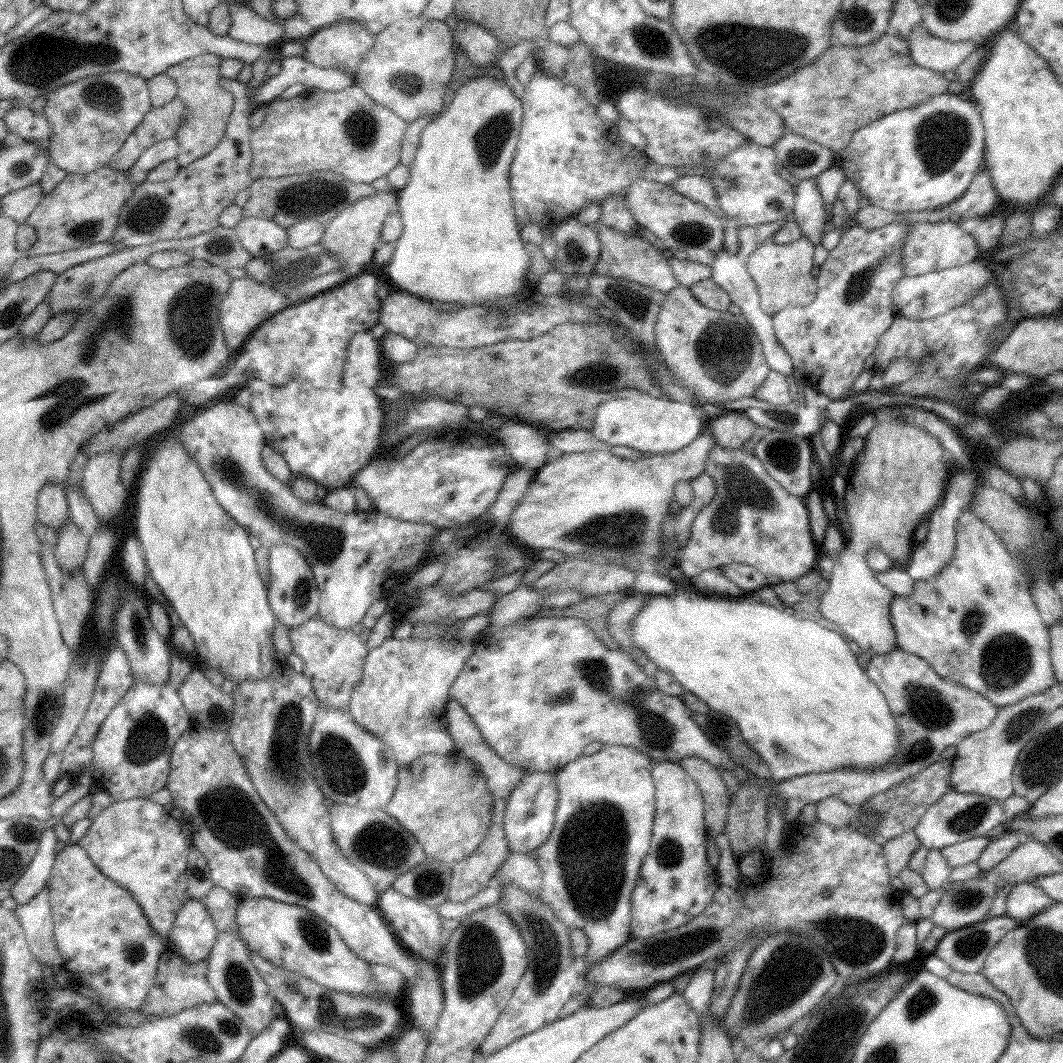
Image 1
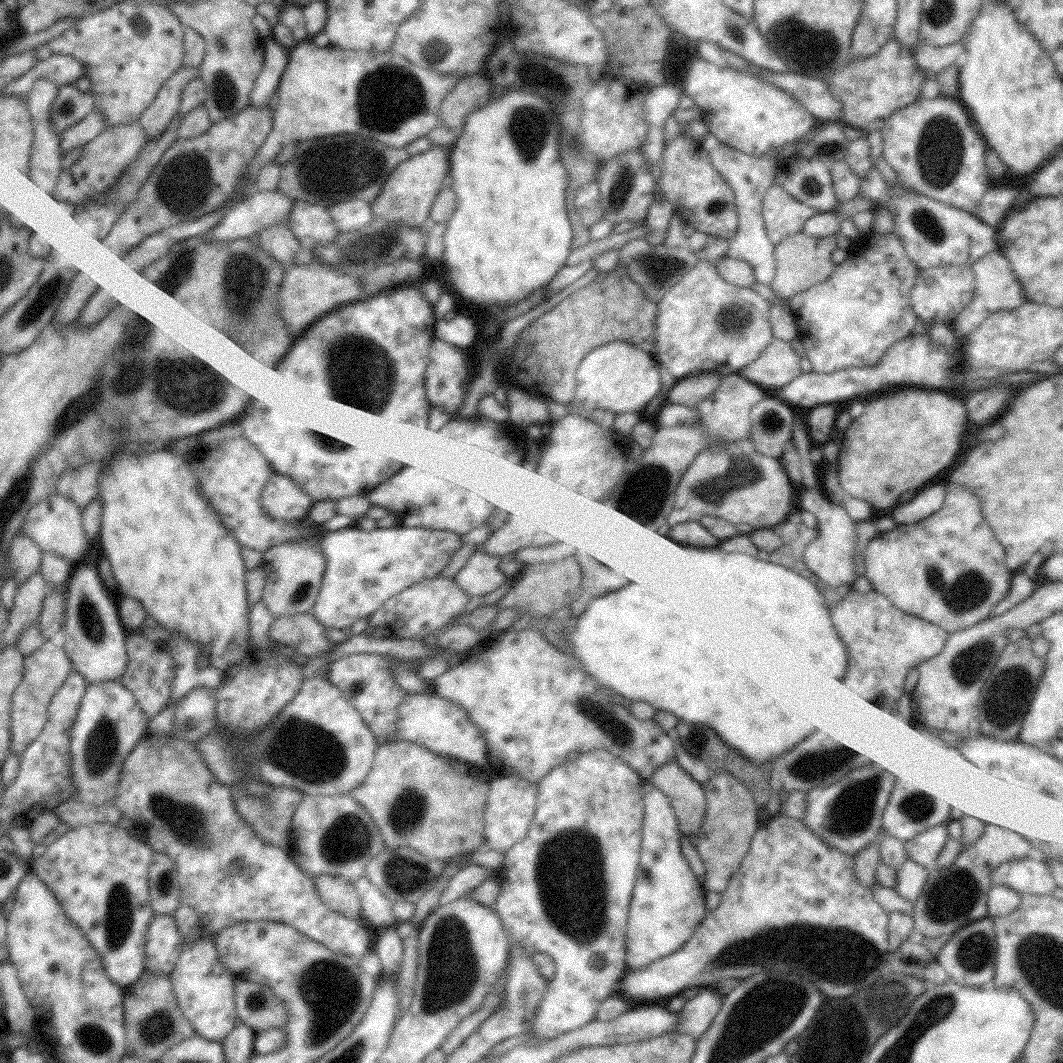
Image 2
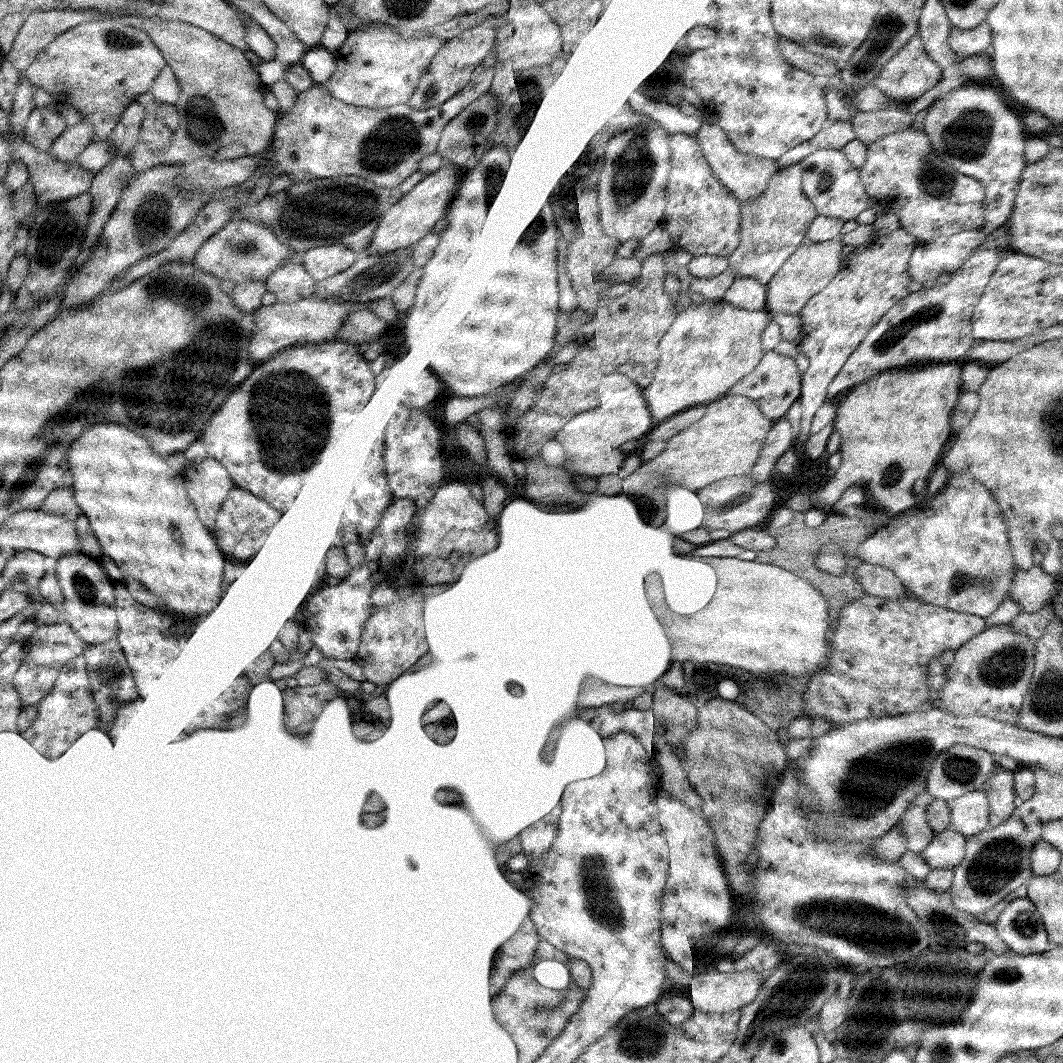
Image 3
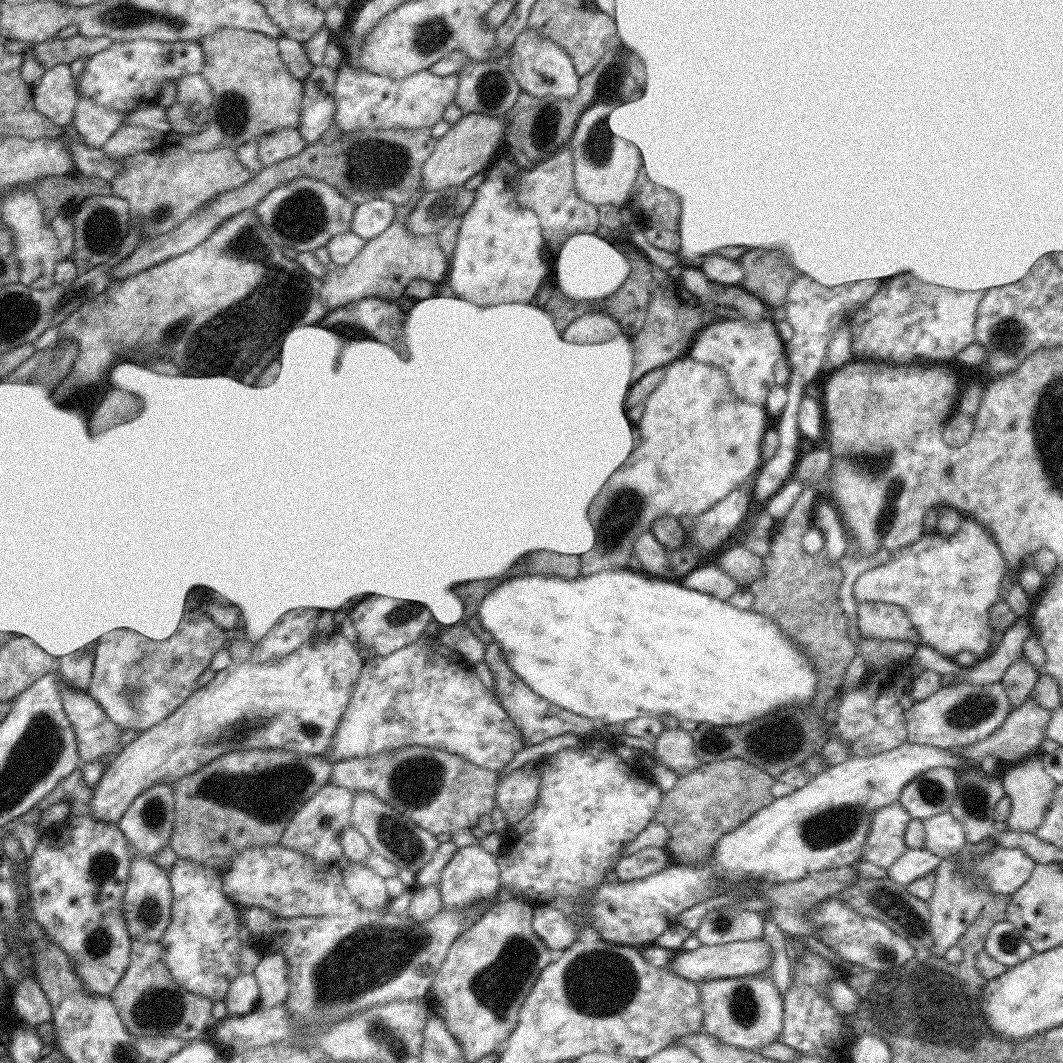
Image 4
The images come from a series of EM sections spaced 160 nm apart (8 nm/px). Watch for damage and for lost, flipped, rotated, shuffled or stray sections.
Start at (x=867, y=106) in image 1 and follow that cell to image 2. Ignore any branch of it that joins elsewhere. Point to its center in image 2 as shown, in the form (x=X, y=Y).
(x=869, y=91)

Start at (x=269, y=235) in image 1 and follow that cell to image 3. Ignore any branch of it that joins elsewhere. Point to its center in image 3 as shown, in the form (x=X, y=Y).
(x=292, y=283)

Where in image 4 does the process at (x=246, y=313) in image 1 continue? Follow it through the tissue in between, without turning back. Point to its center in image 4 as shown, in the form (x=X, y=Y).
(x=384, y=268)

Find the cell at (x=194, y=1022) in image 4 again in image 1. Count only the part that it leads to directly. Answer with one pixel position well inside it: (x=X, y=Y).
(x=180, y=983)

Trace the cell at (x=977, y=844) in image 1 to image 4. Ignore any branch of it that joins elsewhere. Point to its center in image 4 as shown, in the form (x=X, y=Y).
(x=945, y=837)

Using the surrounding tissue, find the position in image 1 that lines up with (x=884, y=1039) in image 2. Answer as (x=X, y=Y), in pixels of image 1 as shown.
(x=888, y=1027)

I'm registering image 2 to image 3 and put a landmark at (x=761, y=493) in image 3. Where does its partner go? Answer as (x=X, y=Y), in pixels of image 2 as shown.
(x=766, y=481)

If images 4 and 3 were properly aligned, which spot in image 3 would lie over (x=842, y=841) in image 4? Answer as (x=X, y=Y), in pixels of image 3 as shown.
(x=861, y=819)

